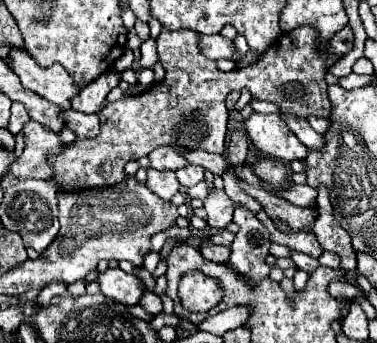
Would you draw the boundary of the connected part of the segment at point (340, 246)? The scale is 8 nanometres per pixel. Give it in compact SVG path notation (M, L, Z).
M320 185L316 205L318 205L318 221L314 225L314 233L316 233L320 247L324 251L338 253L342 259L340 267L344 271L356 269L356 251L350 247L352 245L350 237L348 237L348 233L344 233L344 229L340 229L340 225L336 225L336 219L332 219L332 205L330 205L328 187Z

